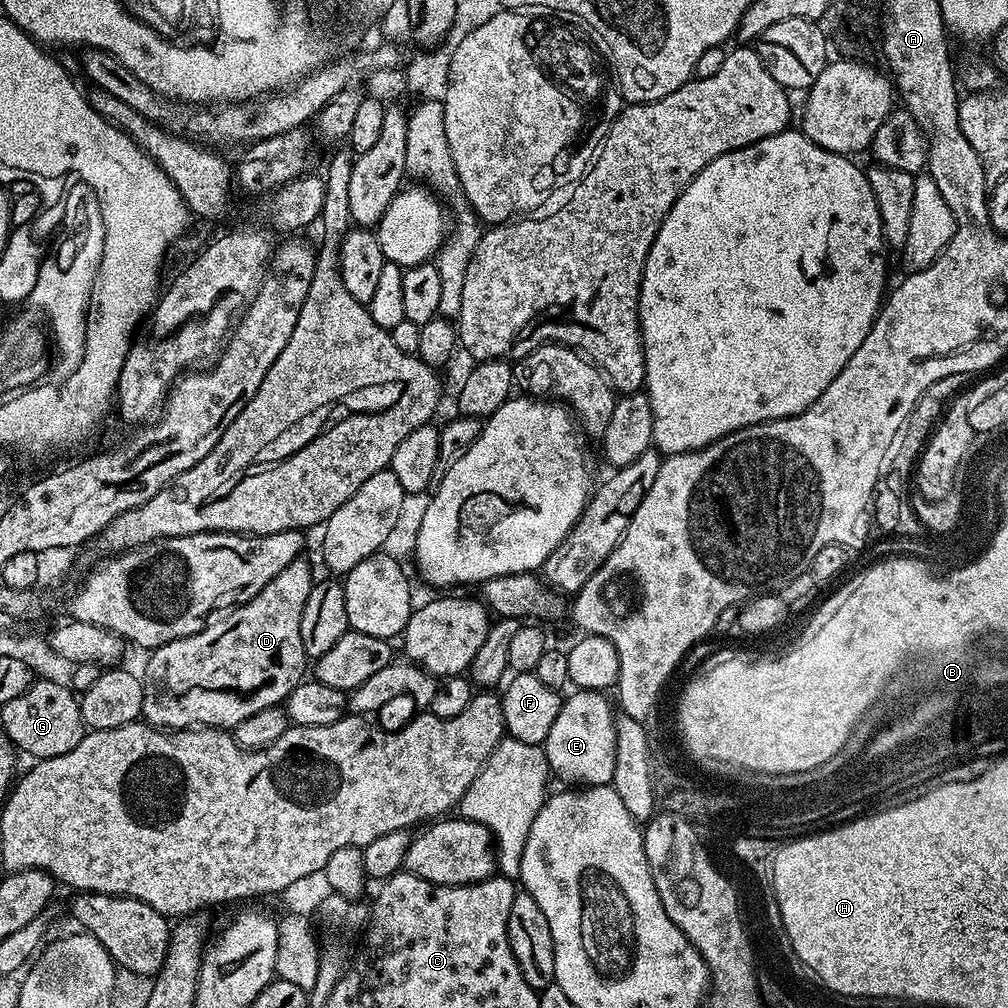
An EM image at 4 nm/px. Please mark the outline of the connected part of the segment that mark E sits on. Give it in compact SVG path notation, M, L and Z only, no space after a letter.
M576 690L573 696L563 701L558 710L558 718L554 718L554 726L550 726L550 734L542 745L551 775L565 780L568 786L608 786L612 783L614 774L614 756L616 754L616 718L608 705L607 695L604 692L585 692Z

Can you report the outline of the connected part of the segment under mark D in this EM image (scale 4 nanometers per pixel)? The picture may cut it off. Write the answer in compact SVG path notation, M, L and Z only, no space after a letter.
M301 558L290 562L250 602L217 615L202 630L160 648L151 649L148 665L142 671L144 693L141 717L154 728L179 730L181 728L223 728L231 730L238 722L246 722L258 710L275 708L287 701L288 695L305 679L304 647L302 646L302 610L314 583L312 568Z

